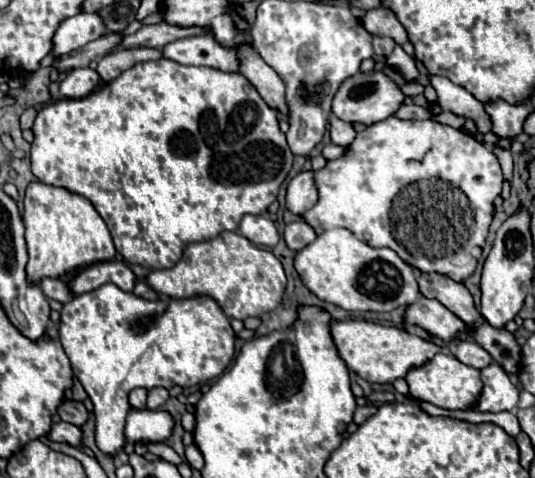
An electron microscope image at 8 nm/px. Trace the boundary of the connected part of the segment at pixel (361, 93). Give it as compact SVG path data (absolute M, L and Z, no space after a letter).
M374 70L374 72L358 72L354 76L350 76L346 82L342 82L338 94L334 96L334 104L332 104L332 112L346 122L358 122L364 126L370 126L374 122L382 122L386 118L390 118L392 114L396 114L396 110L402 106L404 102L404 94L398 88L398 84L388 78L382 70Z

